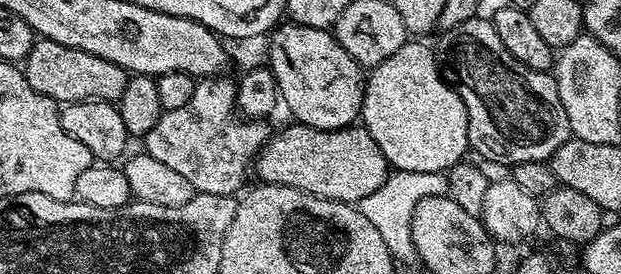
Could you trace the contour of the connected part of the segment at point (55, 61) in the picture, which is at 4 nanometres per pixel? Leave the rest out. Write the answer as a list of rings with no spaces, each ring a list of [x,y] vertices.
[[[41,38],[35,39],[30,53],[24,59],[24,71],[32,90],[62,104],[71,104],[77,100],[117,102],[120,94],[124,94],[128,79],[128,74],[120,66],[116,66],[116,62],[108,62],[104,58],[96,58],[96,54],[60,46],[60,42]]]

